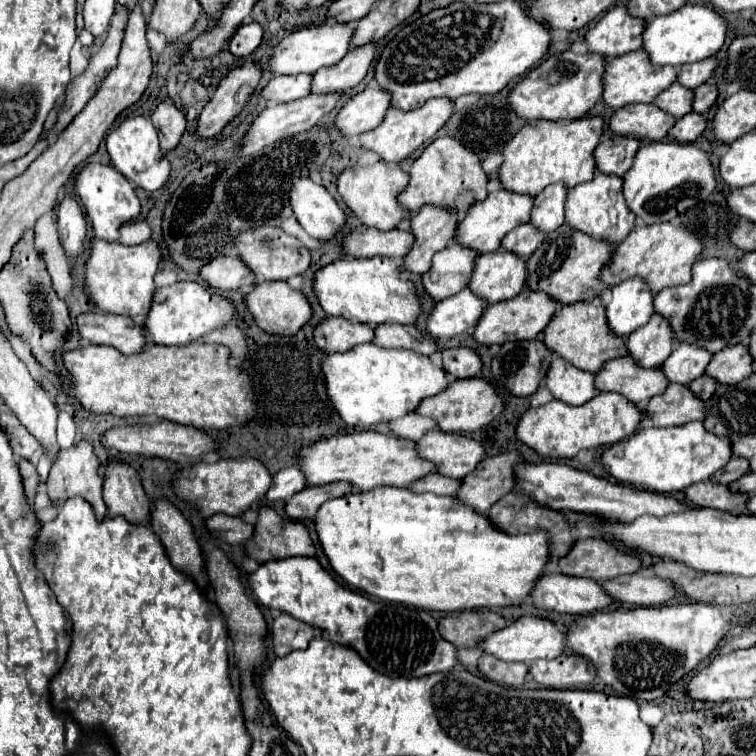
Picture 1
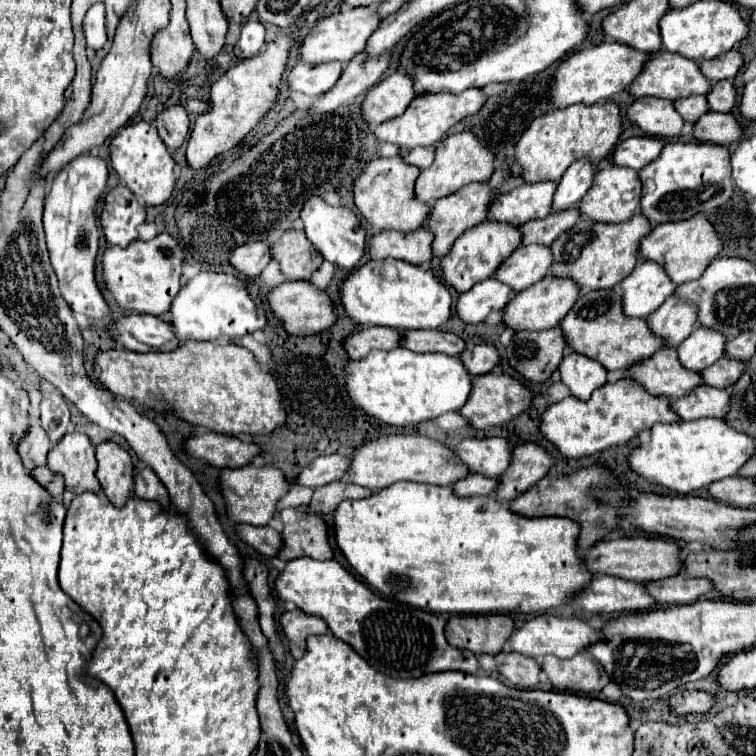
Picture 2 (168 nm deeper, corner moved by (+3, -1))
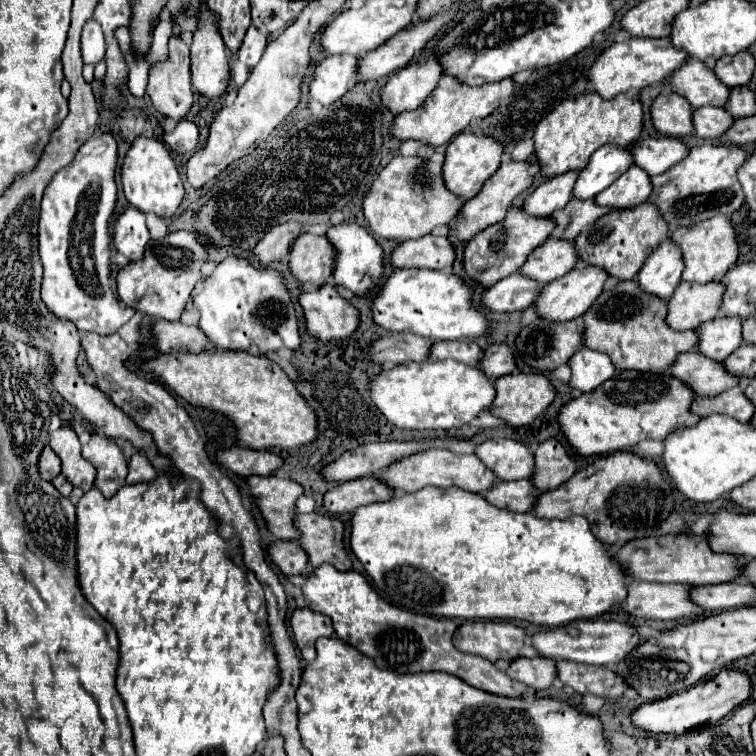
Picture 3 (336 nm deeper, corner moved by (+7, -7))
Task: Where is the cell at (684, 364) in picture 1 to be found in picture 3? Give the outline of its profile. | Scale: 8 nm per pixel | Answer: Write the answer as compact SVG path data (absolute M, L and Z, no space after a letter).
M717 316L697 328L699 332L699 346L697 352L709 356L711 360L723 362L733 350L743 344L741 336L741 318L735 316Z

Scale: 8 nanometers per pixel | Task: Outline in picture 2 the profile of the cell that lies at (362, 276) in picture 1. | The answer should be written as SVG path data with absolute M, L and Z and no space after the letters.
M369 260L361 268L355 268L339 286L341 304L345 314L359 326L389 326L393 330L419 330L419 328L439 328L451 316L451 294L449 286L445 286L431 270L421 270L419 266L407 264L403 260Z

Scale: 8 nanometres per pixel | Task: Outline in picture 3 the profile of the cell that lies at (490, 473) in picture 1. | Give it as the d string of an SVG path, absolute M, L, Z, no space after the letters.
M557 440L541 442L535 452L535 460L537 460L537 472L533 474L531 480L541 492L561 486L577 472L573 456Z

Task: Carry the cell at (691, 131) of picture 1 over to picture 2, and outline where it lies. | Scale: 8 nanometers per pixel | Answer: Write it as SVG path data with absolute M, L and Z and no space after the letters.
M705 112L693 124L693 138L707 144L731 144L741 138L741 126L733 114Z

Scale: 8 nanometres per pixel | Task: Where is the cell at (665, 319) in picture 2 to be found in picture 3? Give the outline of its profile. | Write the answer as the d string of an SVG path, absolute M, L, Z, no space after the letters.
M681 282L669 298L667 324L675 330L693 330L717 318L725 286L721 282Z

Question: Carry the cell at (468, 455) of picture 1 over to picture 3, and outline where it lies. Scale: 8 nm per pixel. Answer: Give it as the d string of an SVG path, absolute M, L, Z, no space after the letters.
M507 438L487 440L477 446L475 454L497 474L499 480L525 480L531 478L535 470L533 450L523 442Z

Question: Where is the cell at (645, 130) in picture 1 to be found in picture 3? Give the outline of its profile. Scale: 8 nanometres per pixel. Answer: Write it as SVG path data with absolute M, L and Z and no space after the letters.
M659 94L651 106L651 116L657 132L673 138L683 138L693 132L693 106L679 94Z

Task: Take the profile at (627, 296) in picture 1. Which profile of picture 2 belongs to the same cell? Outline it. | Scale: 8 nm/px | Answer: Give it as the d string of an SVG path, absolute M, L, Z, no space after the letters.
M639 262L633 272L621 280L621 306L629 318L647 318L675 290L669 276L653 262Z

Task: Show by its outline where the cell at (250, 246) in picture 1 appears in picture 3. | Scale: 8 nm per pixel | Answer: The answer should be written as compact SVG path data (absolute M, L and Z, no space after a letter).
M301 234L291 248L289 264L295 278L319 288L333 274L335 250L325 236Z

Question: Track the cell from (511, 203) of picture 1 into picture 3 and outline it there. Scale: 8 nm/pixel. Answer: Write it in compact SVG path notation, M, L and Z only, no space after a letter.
M565 172L565 174L553 176L551 180L545 180L525 200L523 210L527 210L533 216L549 216L555 210L565 208L573 196L575 182L577 182L577 172Z

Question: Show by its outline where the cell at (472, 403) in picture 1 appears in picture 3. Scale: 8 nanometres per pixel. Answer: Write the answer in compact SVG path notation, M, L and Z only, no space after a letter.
M505 374L495 382L497 396L491 414L511 426L531 424L553 400L555 386L543 374Z

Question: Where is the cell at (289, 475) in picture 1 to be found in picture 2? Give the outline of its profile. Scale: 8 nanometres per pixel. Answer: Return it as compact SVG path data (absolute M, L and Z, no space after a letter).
M321 456L301 470L295 484L305 488L317 488L341 480L347 468L349 468L349 456Z

